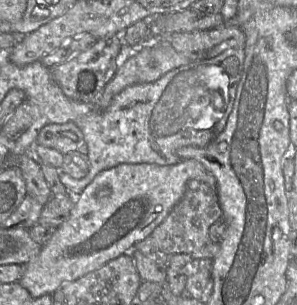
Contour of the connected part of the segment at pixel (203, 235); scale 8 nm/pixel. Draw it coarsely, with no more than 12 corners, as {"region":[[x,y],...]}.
{"region":[[212,174],[188,182],[151,237],[162,254],[213,260],[222,217]]}

